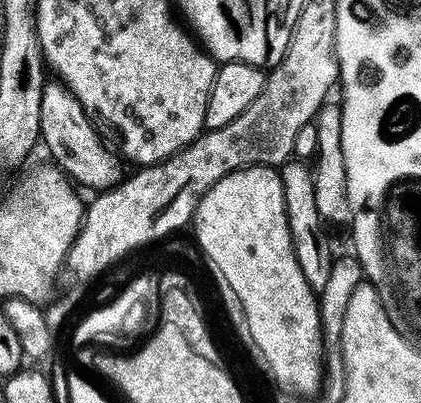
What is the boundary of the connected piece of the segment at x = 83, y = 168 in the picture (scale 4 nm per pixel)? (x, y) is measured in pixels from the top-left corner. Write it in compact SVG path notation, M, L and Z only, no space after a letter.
M61 82L48 83L43 89L41 106L41 135L56 167L81 188L102 194L119 187L126 179L124 161L108 150L96 130L89 113L81 106L75 95Z

